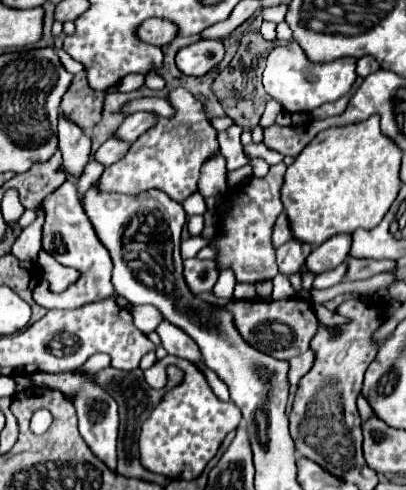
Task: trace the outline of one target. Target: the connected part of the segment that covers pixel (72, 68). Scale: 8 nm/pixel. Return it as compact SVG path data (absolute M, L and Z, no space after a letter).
M60 49L60 51L58 51L58 57L60 57L62 65L64 65L64 67L66 67L70 73L74 73L74 75L76 75L78 71L82 71L82 69L84 69L84 65L82 65L80 61L72 59L72 57L70 57L70 55L68 55L64 49Z

